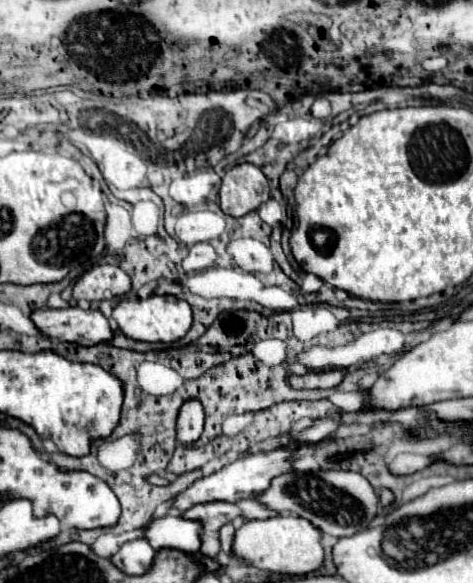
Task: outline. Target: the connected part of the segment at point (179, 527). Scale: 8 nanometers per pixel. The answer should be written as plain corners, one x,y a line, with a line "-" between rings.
179,515
175,517
163,517
155,519
147,525
145,537
153,545
155,551
159,549
177,549
183,553
195,553
201,547
199,533
201,533
199,521
189,521

